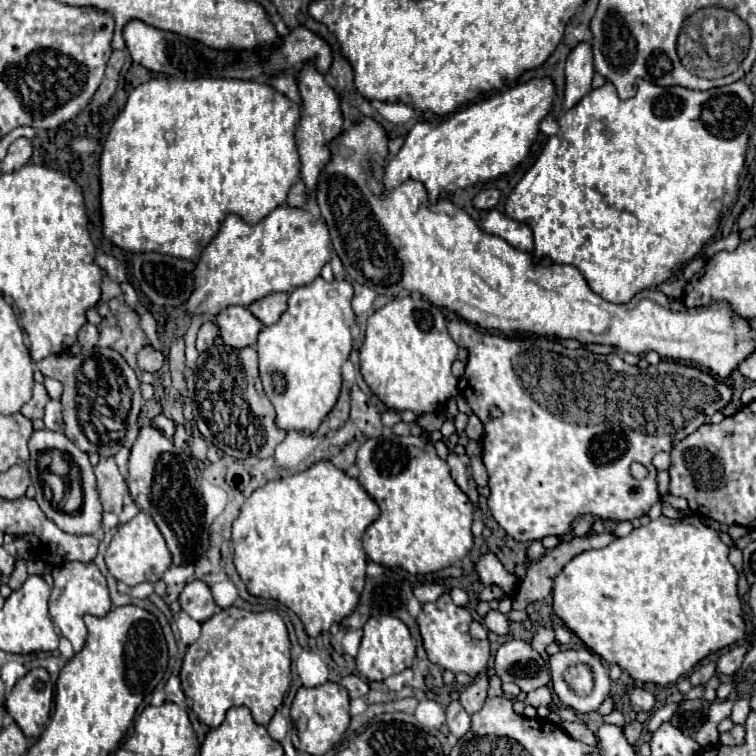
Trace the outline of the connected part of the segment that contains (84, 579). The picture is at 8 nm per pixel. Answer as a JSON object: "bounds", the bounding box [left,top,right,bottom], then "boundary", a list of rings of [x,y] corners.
{"bounds":[49,561,111,653],"boundary":[[[71,561],[61,567],[55,567],[53,577],[55,577],[55,585],[53,585],[53,591],[49,597],[49,615],[55,621],[55,625],[59,627],[59,633],[63,637],[67,637],[73,643],[75,653],[79,653],[83,649],[83,643],[87,637],[83,617],[85,615],[105,617],[111,609],[107,581],[95,563],[81,563],[81,561]]]}

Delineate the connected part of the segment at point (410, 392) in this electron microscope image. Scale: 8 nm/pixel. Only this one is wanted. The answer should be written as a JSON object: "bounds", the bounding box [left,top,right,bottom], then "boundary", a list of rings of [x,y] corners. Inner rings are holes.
{"bounds":[359,297,459,415],"boundary":[[[401,297],[377,309],[367,321],[359,359],[365,383],[387,409],[409,409],[417,415],[437,413],[447,399],[459,393],[457,379],[451,373],[457,345],[447,331],[445,315],[427,299]]]}

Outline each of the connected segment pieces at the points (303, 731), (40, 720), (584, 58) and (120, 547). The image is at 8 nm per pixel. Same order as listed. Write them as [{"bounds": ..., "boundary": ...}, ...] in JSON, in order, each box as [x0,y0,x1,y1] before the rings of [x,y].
[{"bounds":[291,681,349,755],"boundary":[[[327,681],[325,685],[313,687],[313,689],[301,687],[291,705],[291,719],[295,723],[295,729],[301,741],[301,751],[309,755],[325,755],[329,747],[333,747],[343,737],[345,729],[349,727],[347,689],[331,681]]]},{"bounds":[7,669,53,737],"boundary":[[[31,669],[7,695],[7,713],[27,737],[39,737],[49,723],[53,683],[45,669]]]},{"bounds":[563,41,595,109],"boundary":[[[583,41],[569,53],[565,63],[565,97],[563,97],[565,109],[575,107],[591,91],[593,75],[595,71],[591,45]]]},{"bounds":[105,511,171,587],"boundary":[[[141,511],[129,523],[125,523],[117,529],[117,533],[113,535],[113,541],[105,553],[105,563],[109,567],[109,573],[117,581],[123,581],[125,585],[135,587],[145,581],[151,581],[151,583],[159,581],[171,565],[171,553],[165,545],[163,535],[159,533],[157,525],[153,523],[153,519]]]}]

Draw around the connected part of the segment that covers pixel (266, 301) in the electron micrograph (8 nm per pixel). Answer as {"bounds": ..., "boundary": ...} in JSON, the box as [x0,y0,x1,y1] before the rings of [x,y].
{"bounds":[249,293,287,325],"boundary":[[[271,293],[253,305],[249,305],[249,311],[263,323],[263,325],[273,325],[281,319],[281,315],[287,309],[287,293]]]}

